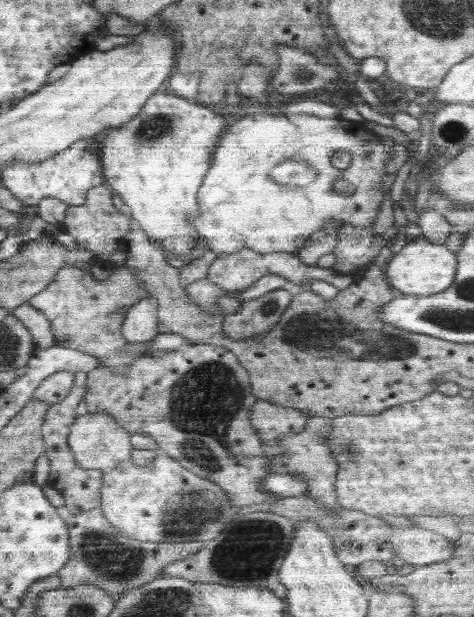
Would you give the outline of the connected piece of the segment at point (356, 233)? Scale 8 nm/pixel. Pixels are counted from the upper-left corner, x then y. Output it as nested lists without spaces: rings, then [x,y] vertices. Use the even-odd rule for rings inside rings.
[[[407,222],[405,229],[393,224],[392,228],[380,235],[374,232],[374,223],[366,229],[342,225],[337,234],[337,246],[333,250],[336,263],[331,269],[342,275],[361,273],[379,256],[382,247],[392,246],[399,230],[405,233],[407,243],[422,238],[418,224],[410,222]]]

